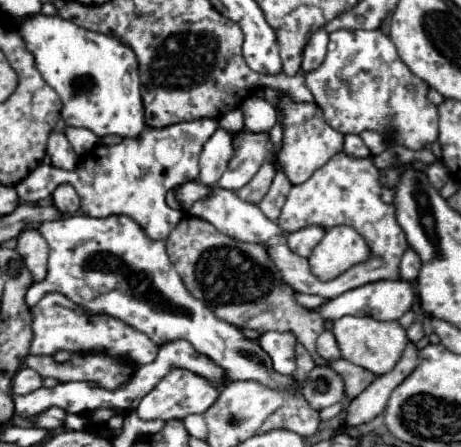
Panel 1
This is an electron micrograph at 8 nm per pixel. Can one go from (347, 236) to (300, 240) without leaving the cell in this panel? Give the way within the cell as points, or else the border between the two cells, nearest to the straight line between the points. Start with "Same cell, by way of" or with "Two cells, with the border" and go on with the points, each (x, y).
Two cells, with the border (308, 258), (313, 249), (319, 244), (319, 241), (325, 236), (326, 230)

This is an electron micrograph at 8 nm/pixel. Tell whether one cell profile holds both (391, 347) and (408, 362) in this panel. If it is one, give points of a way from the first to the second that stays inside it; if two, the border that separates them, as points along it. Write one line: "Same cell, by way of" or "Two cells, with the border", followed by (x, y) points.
Two cells, with the border (376, 376), (384, 375), (391, 371), (401, 358), (407, 343), (410, 342)

